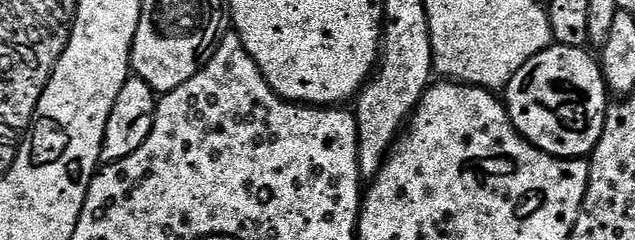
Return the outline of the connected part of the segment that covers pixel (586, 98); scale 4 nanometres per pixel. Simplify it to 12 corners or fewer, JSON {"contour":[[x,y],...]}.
{"contour":[[553,44],[515,72],[516,131],[555,158],[598,144],[610,91],[599,61]]}

